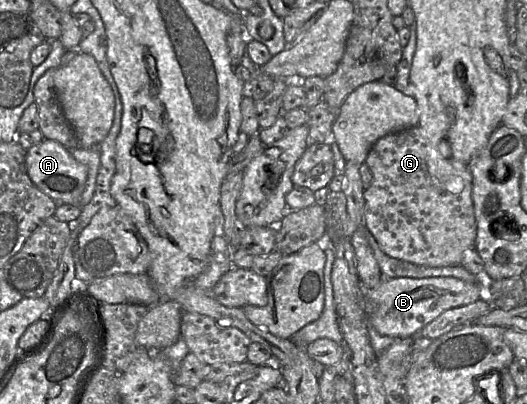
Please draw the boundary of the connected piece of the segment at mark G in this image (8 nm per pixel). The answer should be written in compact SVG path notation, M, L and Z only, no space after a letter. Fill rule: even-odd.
M418 125L401 131L389 133L378 139L371 147L365 160L365 164L369 167L372 174L370 186L364 190L364 226L374 237L381 250L388 256L410 262L413 264L427 267L445 267L460 265L463 254L468 249L475 249L475 239L477 234L477 225L474 214L474 206L472 199L472 173L469 165L452 158L448 159L441 155L438 147L431 145L426 138L426 132Z

